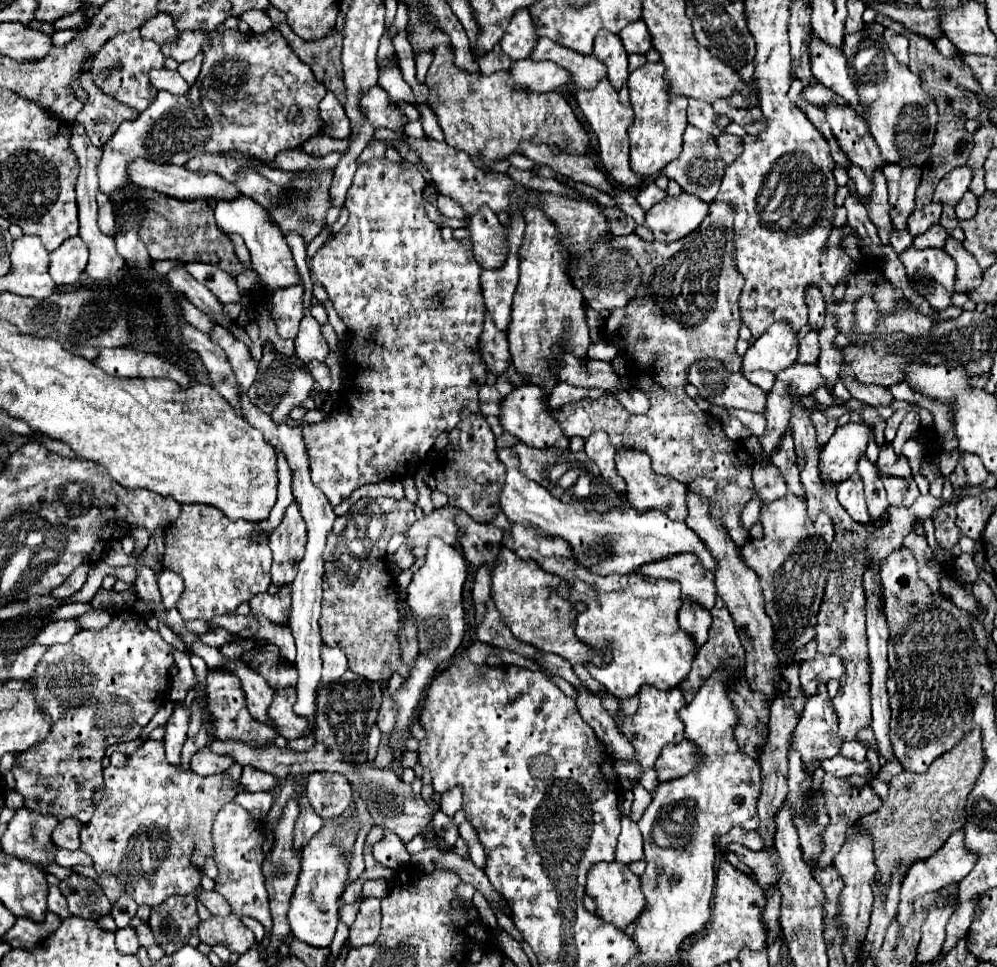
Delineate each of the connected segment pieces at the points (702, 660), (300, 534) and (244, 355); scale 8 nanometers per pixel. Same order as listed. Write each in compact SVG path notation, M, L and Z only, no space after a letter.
M716 598L716 606L712 608L712 618L714 622L710 636L706 644L696 652L688 678L680 684L686 702L692 702L696 690L700 690L702 686L702 680L708 680L712 676L712 670L724 666L728 658L738 658L740 666L744 666L744 648L736 634L732 616L720 598Z
M298 504L286 508L282 524L270 534L268 546L272 550L272 584L284 586L292 584L296 578L296 566L304 556L306 546L306 526L300 516Z
M216 326L214 332L212 332L212 340L222 346L222 350L226 352L234 372L236 372L236 378L242 386L244 392L248 392L248 388L252 386L254 378L256 378L256 372L258 372L258 362L252 358L248 346L240 340L236 340L232 336L230 330L224 330L222 326Z

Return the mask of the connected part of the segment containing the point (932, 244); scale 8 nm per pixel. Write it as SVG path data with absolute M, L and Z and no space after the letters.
M936 224L936 226L932 226L932 230L926 230L922 236L916 236L916 238L914 238L914 248L918 248L918 250L944 248L946 238L948 238L946 230L944 230L940 224Z

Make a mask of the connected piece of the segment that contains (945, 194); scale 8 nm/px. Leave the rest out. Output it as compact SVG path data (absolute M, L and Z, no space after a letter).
M962 166L962 168L956 168L952 170L948 176L944 176L940 180L940 184L936 186L934 190L934 202L938 204L948 204L948 206L956 206L964 192L968 190L970 186L970 180L972 180L972 170L968 170L968 166Z

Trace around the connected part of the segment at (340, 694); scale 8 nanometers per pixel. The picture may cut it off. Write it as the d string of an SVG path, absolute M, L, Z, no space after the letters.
M348 670L340 680L324 686L318 692L318 712L316 712L316 744L312 750L306 752L290 752L286 748L276 746L248 746L246 742L236 740L212 740L210 748L216 754L232 756L236 764L240 766L254 766L258 770L264 770L278 780L284 780L288 774L312 774L312 772L338 772L348 778L350 786L362 794L362 800L366 802L366 808L370 816L376 820L376 824L382 824L404 844L408 844L414 836L420 834L420 830L432 822L434 814L440 810L440 804L436 800L424 800L420 794L412 794L410 784L404 784L392 768L384 768L384 776L380 776L380 768L376 768L368 760L368 734L372 724L376 722L378 710L382 704L382 692L380 684L368 682L366 678L360 678L358 674L352 674Z

